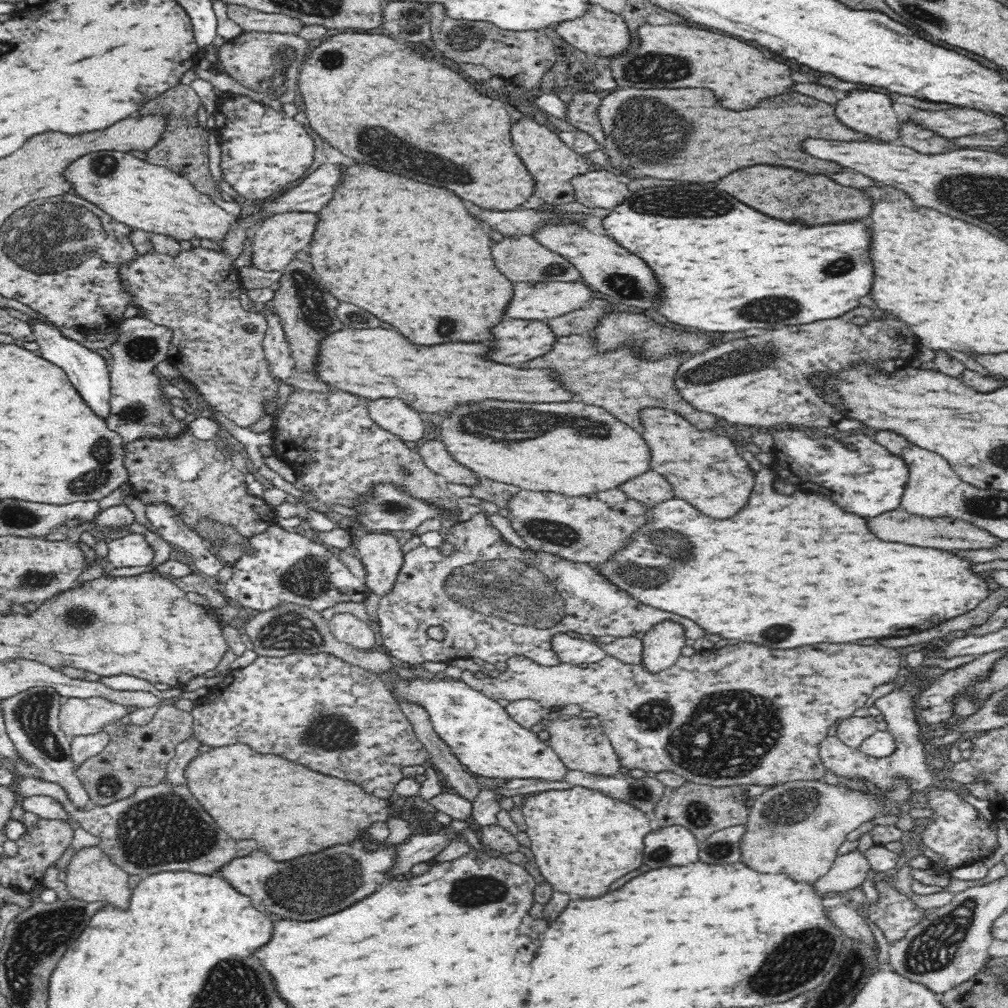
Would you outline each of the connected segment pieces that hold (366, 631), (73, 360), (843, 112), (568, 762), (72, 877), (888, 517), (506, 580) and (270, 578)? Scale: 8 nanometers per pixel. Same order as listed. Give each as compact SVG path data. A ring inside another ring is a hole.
M335 614L328 621L328 628L340 643L350 645L353 649L367 651L376 646L376 633L370 623L352 614Z
M33 319L33 322L35 324L32 325L32 329L34 329L34 335L36 335L42 356L46 360L50 360L52 364L60 366L68 374L72 386L80 392L80 396L84 398L84 402L88 404L88 408L98 418L102 418L106 422L110 418L112 409L110 369L105 363L105 354L98 351L91 351L89 347L86 348L77 341L70 340L55 328L40 322L38 319Z
M875 91L849 92L848 94L850 94L848 98L836 104L836 116L844 126L876 143L897 144L900 142L901 124L898 123L898 116L888 95Z
M546 715L540 722L544 723L544 729L550 735L548 746L556 753L558 759L564 763L566 770L580 770L600 776L612 776L619 772L620 763L614 752L614 747L605 736L605 730L601 725L592 727L581 716L552 718L546 720Z
M100 845L84 846L77 850L66 867L66 872L65 883L72 898L77 896L77 898L92 902L107 900L108 903L118 906L128 906L131 894L131 889L128 887L129 873L118 866Z
M890 510L886 514L880 514L876 518L866 520L868 530L886 542L902 542L912 546L926 546L926 548L986 548L998 544L998 540L977 526L969 525L964 521L946 518L916 518L904 510Z
M481 510L468 522L450 529L450 532L444 536L444 539L455 545L455 553L453 555L445 557L440 553L438 547L429 548L423 543L406 554L403 554L403 562L398 572L398 578L396 578L392 590L379 600L378 608L379 634L381 634L383 645L387 648L387 652L389 652L391 657L394 656L394 658L398 658L398 660L401 660L403 663L408 662L410 665L419 664L419 666L424 666L429 662L446 663L448 660L454 660L454 658L482 658L485 662L494 664L498 671L504 673L508 670L507 660L515 656L529 658L540 666L556 666L559 663L558 657L556 657L556 653L550 649L550 640L556 633L576 632L576 634L591 634L592 636L634 637L637 632L649 633L661 622L672 621L672 623L682 626L682 633L684 633L686 638L696 640L696 638L702 636L702 630L696 628L696 624L692 624L690 620L684 620L684 618L682 618L682 622L680 622L678 617L672 613L662 612L648 606L640 605L630 594L618 589L618 587L606 581L604 577L600 577L600 575L592 569L592 566L587 563L578 564L567 561L566 559L561 559L556 555L536 553L532 550L523 551L522 549L508 545L508 543L504 543L504 541L500 539L501 534L491 525L486 517L486 512ZM434 625L442 625L447 630L446 638L443 641L432 640L432 638L428 637L426 634L426 630Z
M273 522L260 534L246 540L244 552L233 565L233 575L226 581L228 598L241 604L245 614L263 613L287 604L321 613L341 602L362 604L371 593L365 582L354 576L344 562L326 544L318 544L288 532Z

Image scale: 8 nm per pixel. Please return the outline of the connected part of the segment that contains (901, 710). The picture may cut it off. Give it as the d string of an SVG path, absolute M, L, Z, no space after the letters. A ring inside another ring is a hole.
M898 687L896 690L886 694L883 698L876 700L875 707L885 716L887 730L898 737L896 752L888 758L874 758L866 755L862 751L852 749L844 745L837 737L827 736L820 742L819 755L825 771L836 777L848 778L848 780L860 780L860 782L870 782L884 793L894 793L900 787L908 789L908 799L916 794L926 794L934 786L934 776L930 771L924 745L920 742L922 728L916 722L916 716L912 707L911 699L917 690L906 687Z

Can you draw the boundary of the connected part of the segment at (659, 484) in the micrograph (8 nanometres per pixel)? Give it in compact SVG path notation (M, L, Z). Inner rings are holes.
M654 470L644 472L620 486L620 491L644 506L672 498L672 486Z

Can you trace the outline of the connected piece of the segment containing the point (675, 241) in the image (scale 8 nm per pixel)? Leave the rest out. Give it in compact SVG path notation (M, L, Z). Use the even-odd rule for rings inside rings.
M678 182L676 186L652 186L652 188L643 188L638 192L630 192L628 200L622 202L618 208L614 208L604 220L602 220L602 228L606 230L606 234L616 240L620 246L624 246L626 250L630 250L632 254L636 254L640 260L644 260L660 290L658 290L658 312L668 318L670 322L676 322L680 326L692 326L692 328L700 328L704 332L742 332L742 330L750 330L750 328L770 328L770 330L778 330L782 326L794 326L794 324L808 324L808 322L816 322L816 320L826 320L826 318L836 318L852 308L858 306L858 300L870 292L872 286L872 264L868 258L868 232L866 226L862 222L854 222L854 224L836 224L836 226L816 226L816 228L808 228L808 226L796 226L796 224L786 224L774 218L768 218L752 208L748 208L746 204L738 202L734 196L718 190L716 184L686 184L686 182ZM646 214L674 216L684 218L638 218L638 216L646 216Z

